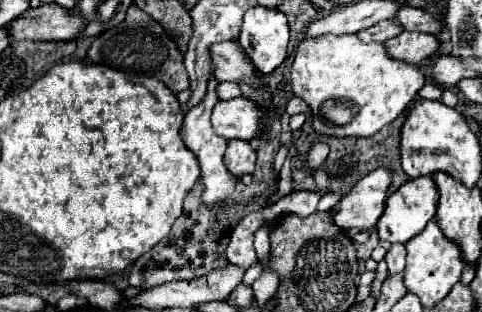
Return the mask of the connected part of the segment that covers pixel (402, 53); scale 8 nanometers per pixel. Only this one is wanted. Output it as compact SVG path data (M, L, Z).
M404 31L398 37L384 43L386 53L404 63L420 63L422 59L432 55L438 49L438 45L438 37L418 31Z

